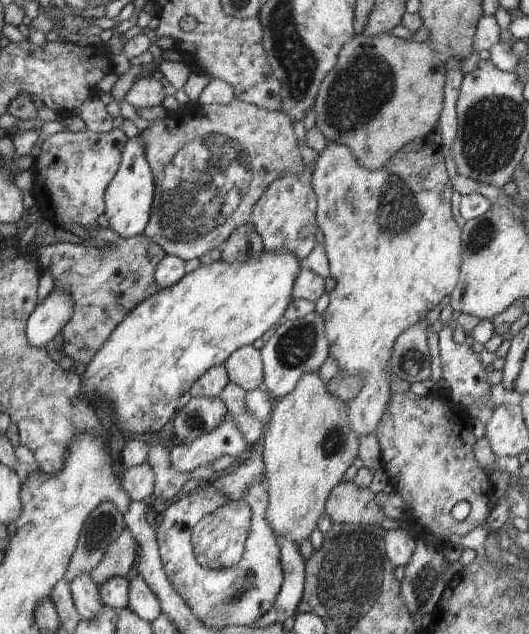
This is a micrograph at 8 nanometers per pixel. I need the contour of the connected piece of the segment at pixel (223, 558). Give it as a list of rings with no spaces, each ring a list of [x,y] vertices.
[[[244,499],[238,502],[229,500],[214,512],[203,516],[203,519],[200,519],[200,522],[192,529],[190,537],[197,563],[212,570],[224,570],[238,564],[245,551],[244,545],[251,518],[251,508]]]

